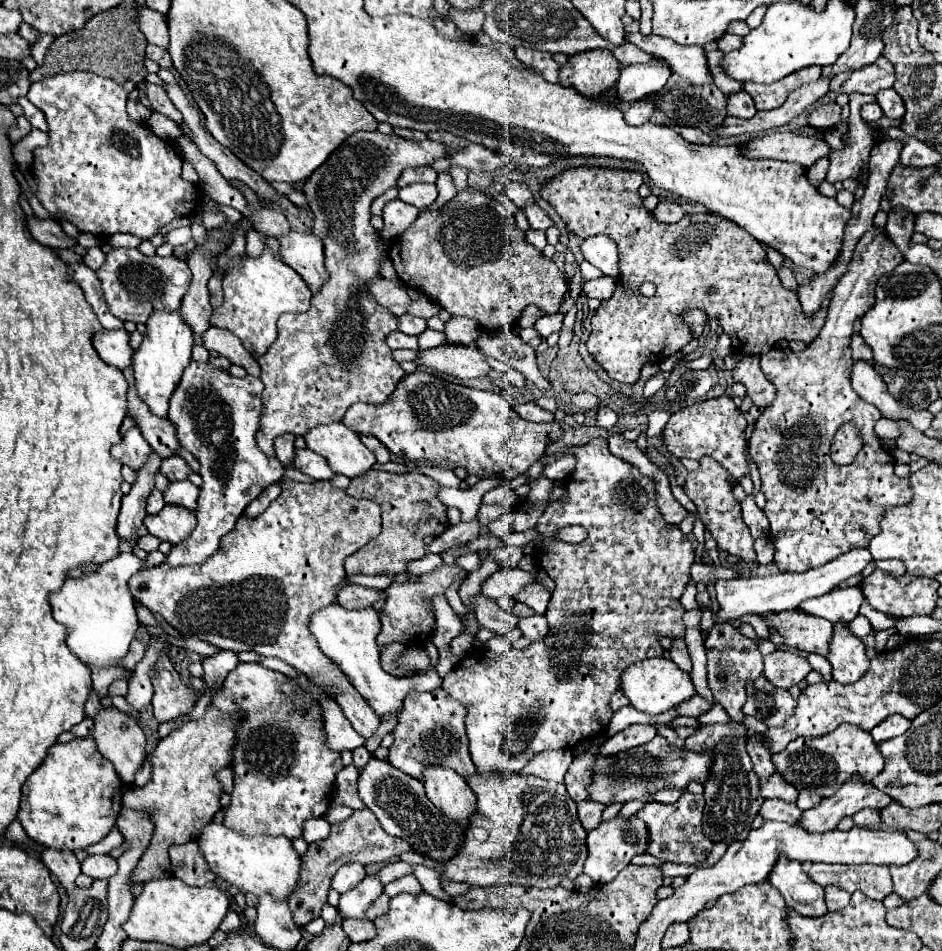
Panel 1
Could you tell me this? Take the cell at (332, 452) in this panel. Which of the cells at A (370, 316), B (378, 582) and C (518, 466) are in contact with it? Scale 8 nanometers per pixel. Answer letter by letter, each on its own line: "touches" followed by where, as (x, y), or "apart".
A: touches (321, 425)
B: apart
C: touches (349, 427)

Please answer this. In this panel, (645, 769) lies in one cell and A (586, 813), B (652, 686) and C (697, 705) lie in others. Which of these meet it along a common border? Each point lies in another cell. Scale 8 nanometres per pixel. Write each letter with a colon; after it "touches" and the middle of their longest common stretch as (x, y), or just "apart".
A: touches (597, 801)
B: apart
C: apart

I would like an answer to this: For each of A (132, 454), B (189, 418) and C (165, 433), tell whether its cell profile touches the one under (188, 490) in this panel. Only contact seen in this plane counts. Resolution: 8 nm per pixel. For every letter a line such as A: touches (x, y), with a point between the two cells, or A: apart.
A: apart
B: touches (197, 500)
C: apart

